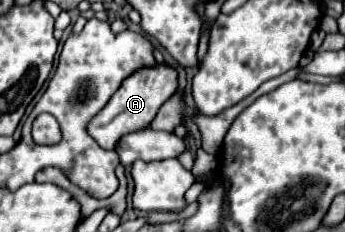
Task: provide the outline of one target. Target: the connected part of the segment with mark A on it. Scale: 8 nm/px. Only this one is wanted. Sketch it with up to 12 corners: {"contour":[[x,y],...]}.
{"contour":[[167,65],[135,71],[87,123],[105,149],[155,119],[177,91]]}

